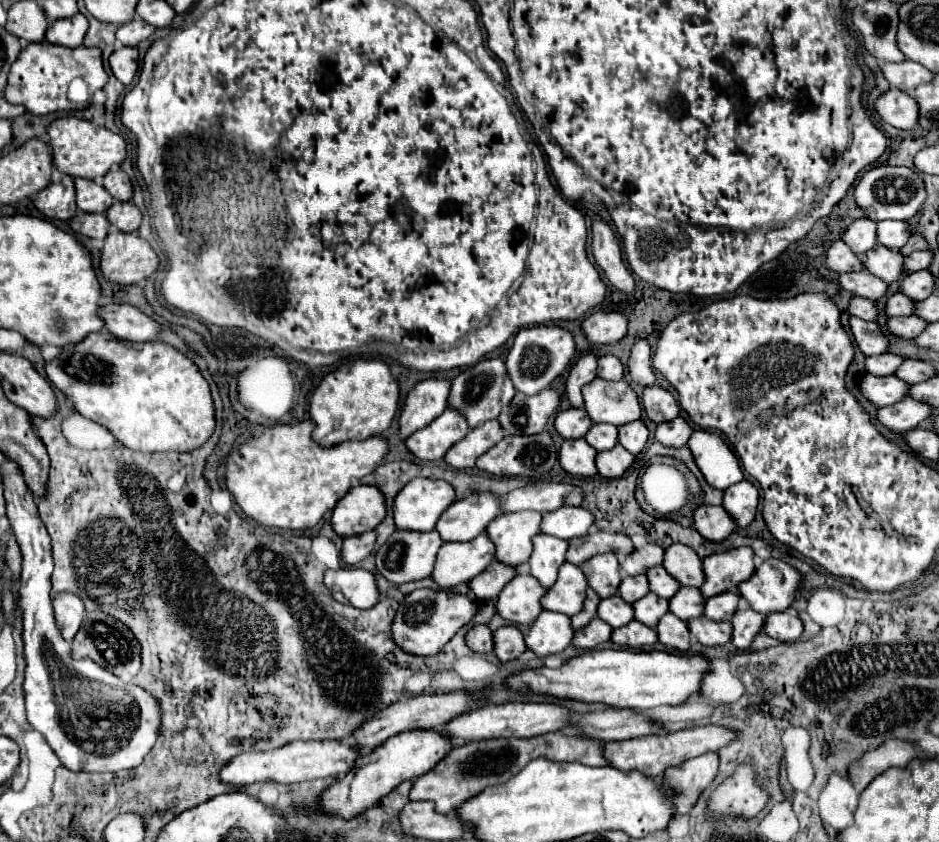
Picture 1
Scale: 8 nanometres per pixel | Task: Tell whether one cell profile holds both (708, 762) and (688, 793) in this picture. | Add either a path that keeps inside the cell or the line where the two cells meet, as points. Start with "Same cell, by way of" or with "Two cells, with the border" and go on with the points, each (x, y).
Same cell, by way of (698, 778)

